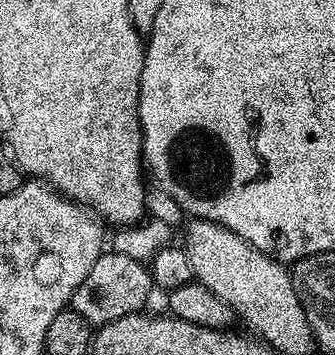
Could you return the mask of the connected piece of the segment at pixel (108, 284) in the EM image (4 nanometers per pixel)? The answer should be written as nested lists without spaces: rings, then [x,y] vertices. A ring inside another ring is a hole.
[[[106,251],[100,259],[96,259],[96,263],[92,263],[92,271],[88,271],[84,283],[80,283],[70,296],[69,308],[78,312],[92,327],[107,325],[124,315],[139,312],[150,297],[150,289],[152,278],[143,262],[115,251]]]

